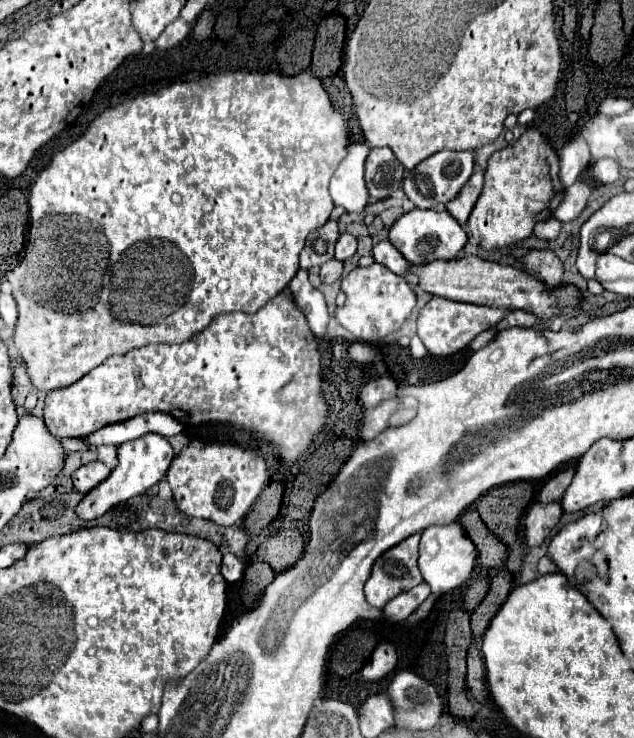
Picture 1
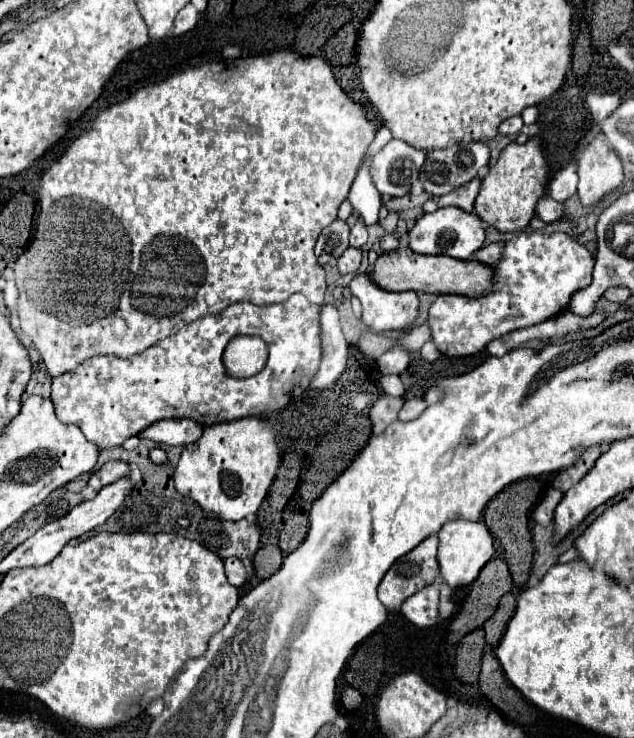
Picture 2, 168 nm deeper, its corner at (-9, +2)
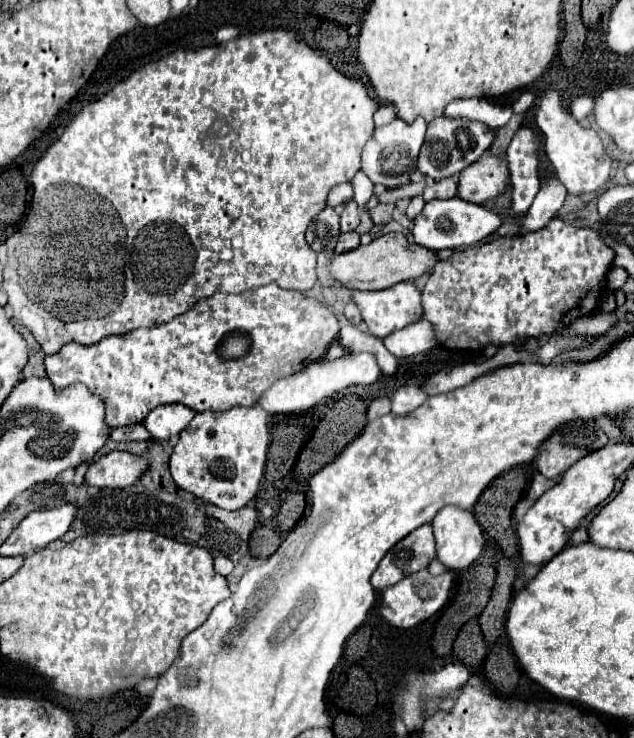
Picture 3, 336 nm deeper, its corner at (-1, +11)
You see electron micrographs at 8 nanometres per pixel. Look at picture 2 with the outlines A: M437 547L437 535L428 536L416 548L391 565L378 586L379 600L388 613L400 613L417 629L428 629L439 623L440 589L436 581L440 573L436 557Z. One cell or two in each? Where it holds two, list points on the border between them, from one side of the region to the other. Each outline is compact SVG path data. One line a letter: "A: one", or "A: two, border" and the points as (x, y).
A: two, border (435, 583), (423, 586), (409, 595), (400, 604), (400, 612)

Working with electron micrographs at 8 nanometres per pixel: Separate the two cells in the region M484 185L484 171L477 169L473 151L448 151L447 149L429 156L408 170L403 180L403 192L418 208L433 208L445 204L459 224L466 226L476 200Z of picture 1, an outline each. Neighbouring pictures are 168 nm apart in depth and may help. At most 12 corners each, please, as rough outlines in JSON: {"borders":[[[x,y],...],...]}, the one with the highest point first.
{"borders":[[[473,151],[429,156],[403,192],[418,208],[447,204],[476,169]],[[475,169],[446,210],[466,226],[484,185],[484,171]]]}

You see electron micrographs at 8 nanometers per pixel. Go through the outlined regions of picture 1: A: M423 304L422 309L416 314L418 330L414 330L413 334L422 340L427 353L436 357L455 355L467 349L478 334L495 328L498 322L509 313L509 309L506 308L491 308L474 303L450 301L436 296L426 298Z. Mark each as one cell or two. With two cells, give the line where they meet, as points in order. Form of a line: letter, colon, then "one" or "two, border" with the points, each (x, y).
A: one

